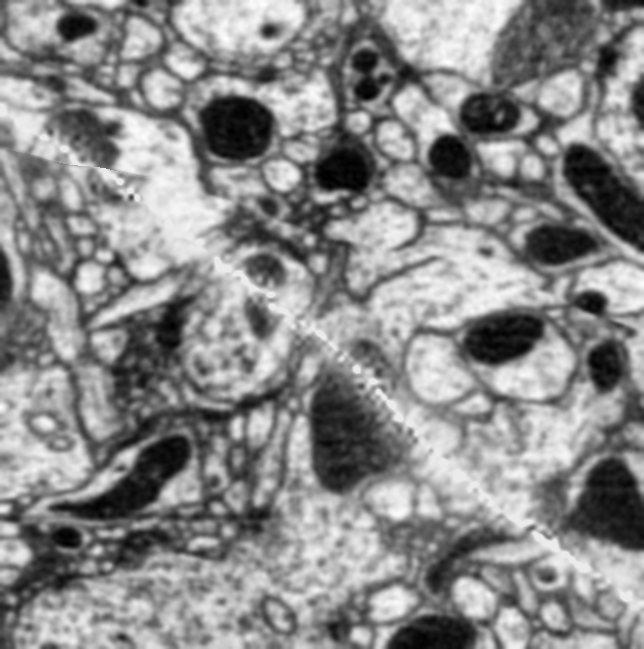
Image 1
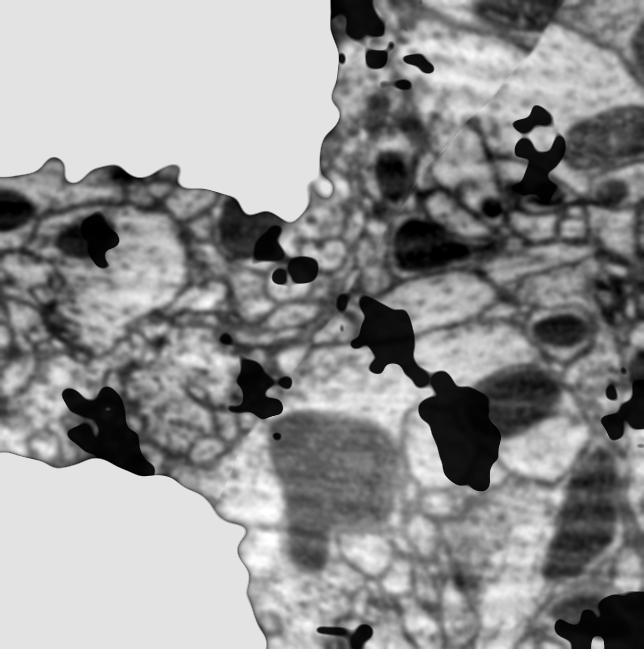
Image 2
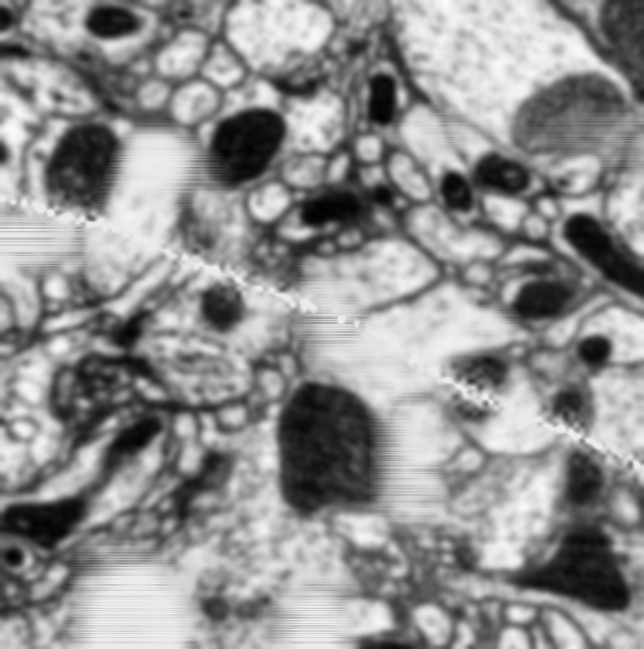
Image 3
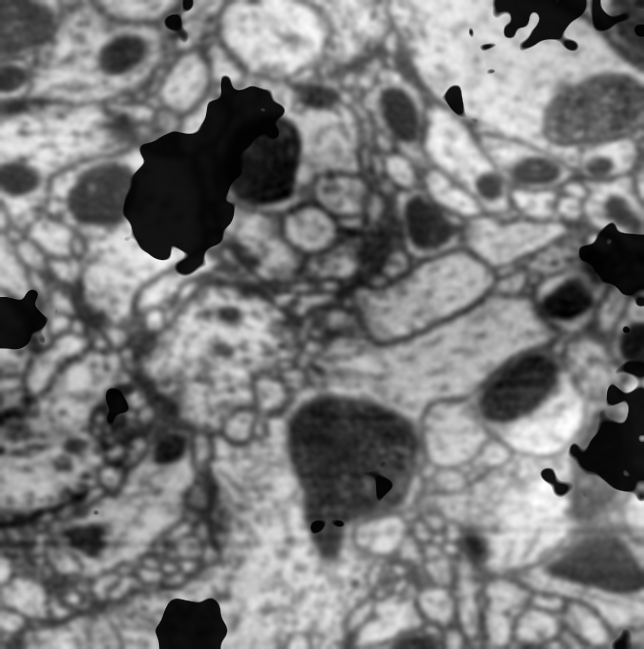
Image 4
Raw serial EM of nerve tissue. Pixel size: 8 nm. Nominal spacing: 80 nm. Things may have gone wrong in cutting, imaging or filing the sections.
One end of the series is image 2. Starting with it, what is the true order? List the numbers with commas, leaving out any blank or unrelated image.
2, 4, 3, 1

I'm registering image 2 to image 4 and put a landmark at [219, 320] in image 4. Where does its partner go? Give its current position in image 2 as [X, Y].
[197, 358]

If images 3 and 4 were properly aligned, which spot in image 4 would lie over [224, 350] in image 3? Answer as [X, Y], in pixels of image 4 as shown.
[228, 365]

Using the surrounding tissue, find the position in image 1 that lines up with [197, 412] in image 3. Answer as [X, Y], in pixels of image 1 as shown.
[232, 414]

